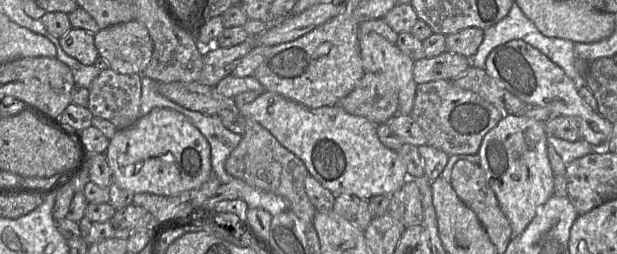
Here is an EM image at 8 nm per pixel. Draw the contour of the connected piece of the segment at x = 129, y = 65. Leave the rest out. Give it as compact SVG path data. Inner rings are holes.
M134 19L100 29L94 34L94 44L108 67L119 74L141 74L153 51L148 29Z

